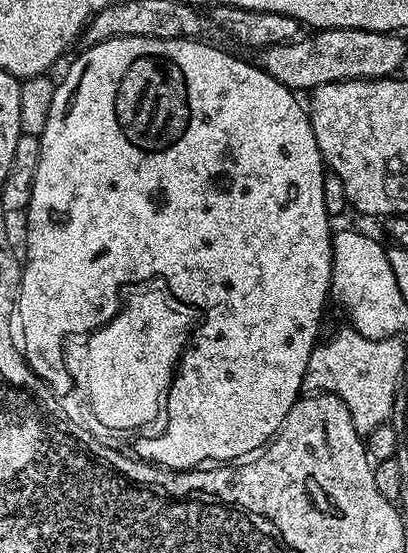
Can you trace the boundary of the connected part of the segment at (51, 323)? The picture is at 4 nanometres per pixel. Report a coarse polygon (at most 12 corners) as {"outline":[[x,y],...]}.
{"outline":[[90,44],[25,212],[23,358],[163,271],[207,307],[134,454],[267,446],[331,295],[300,97]]}

